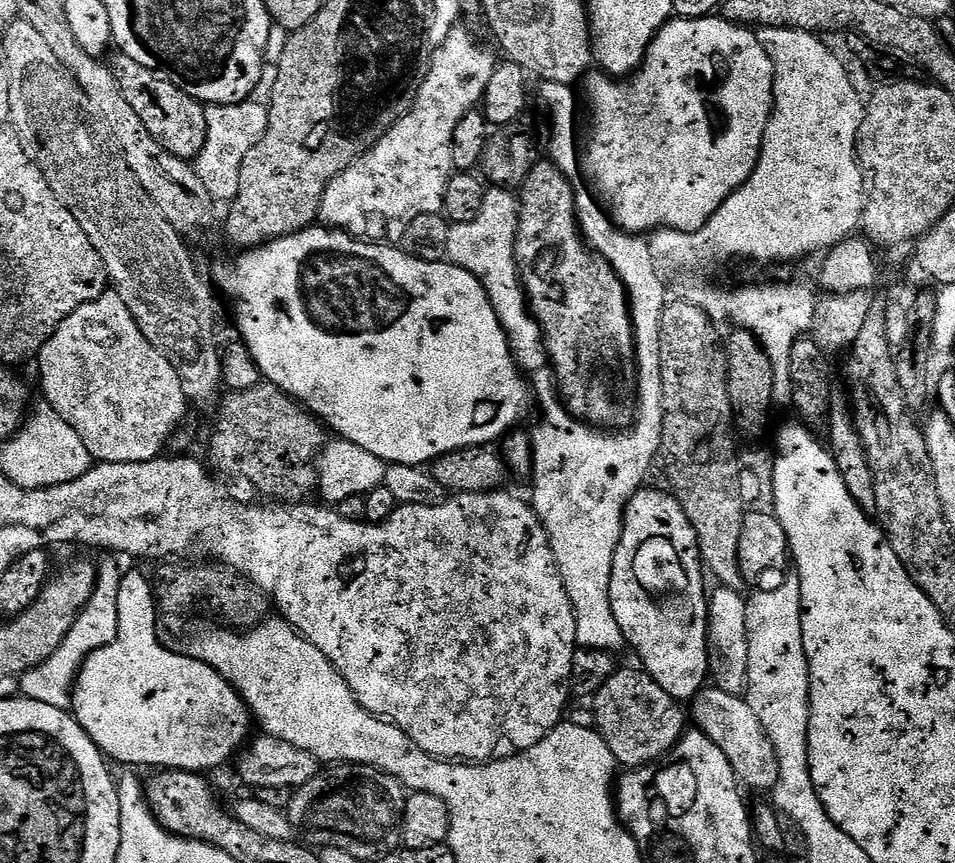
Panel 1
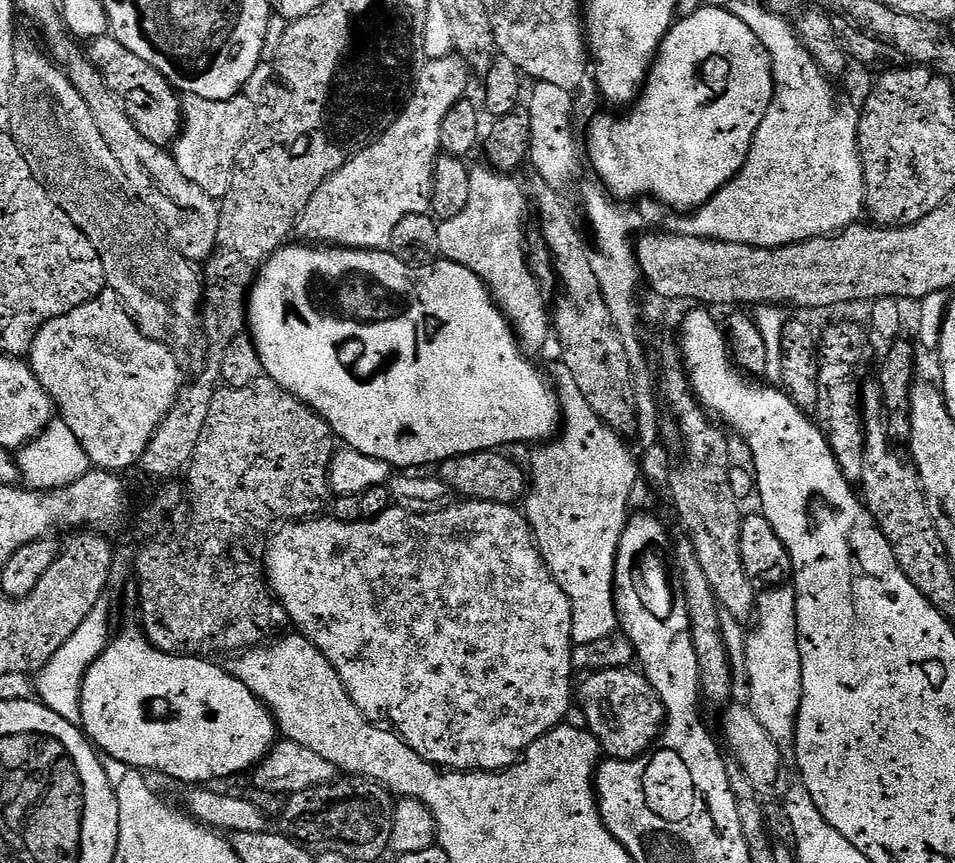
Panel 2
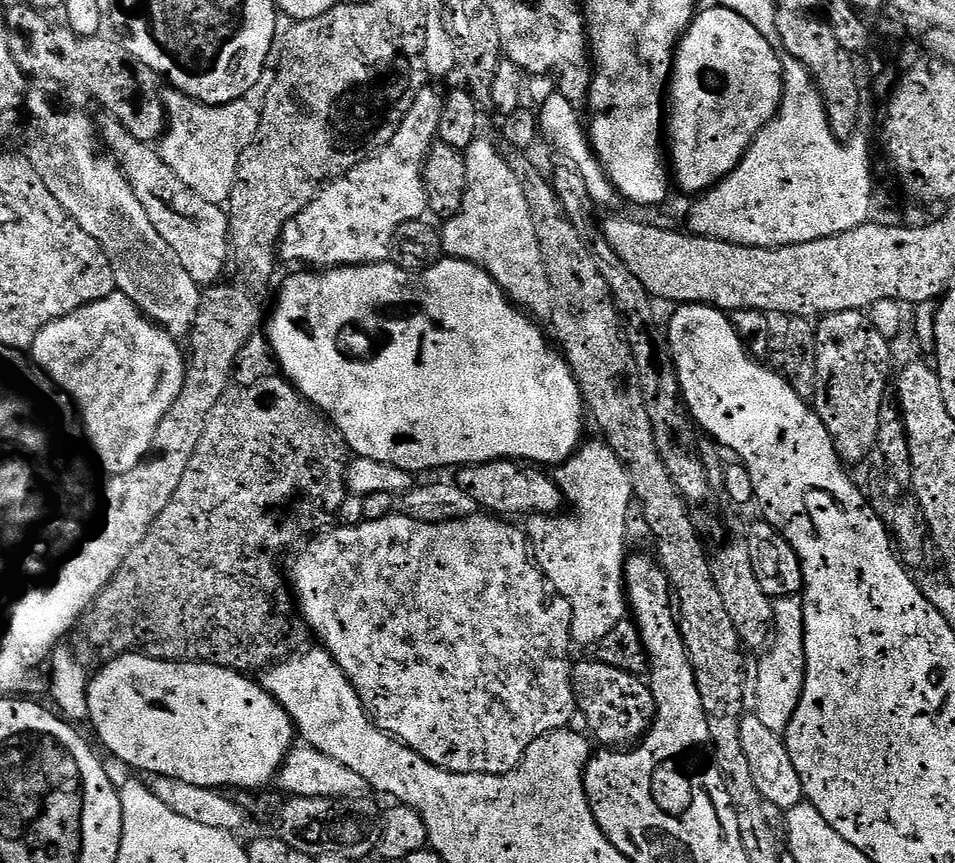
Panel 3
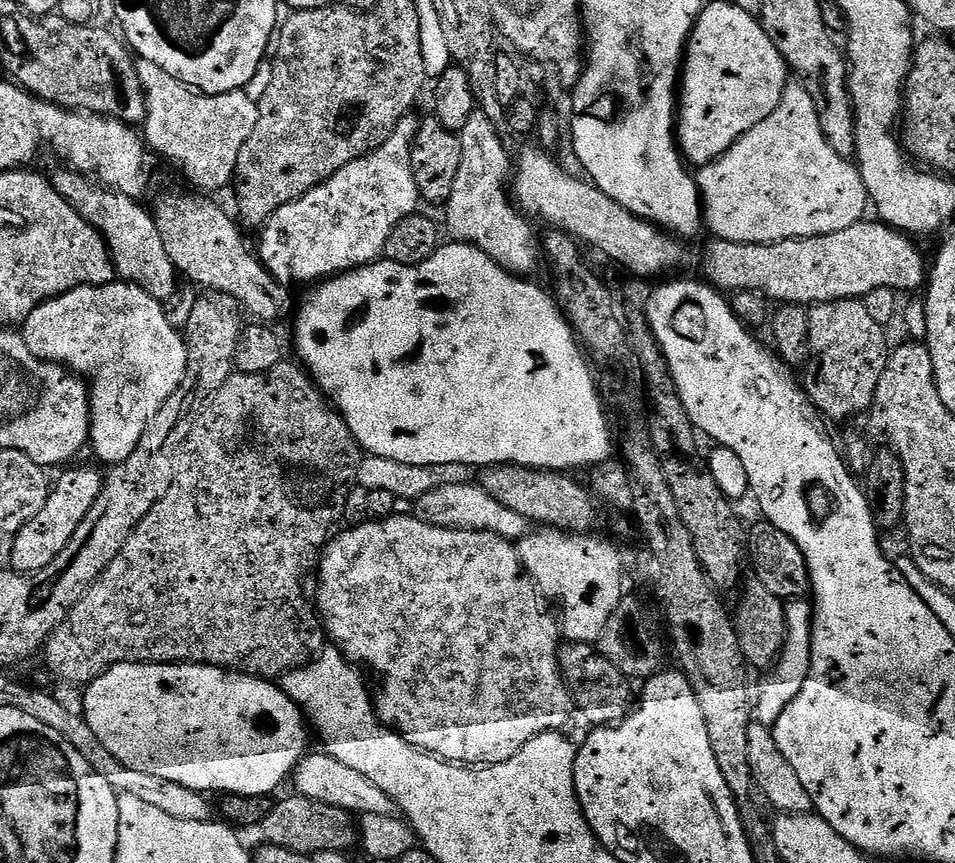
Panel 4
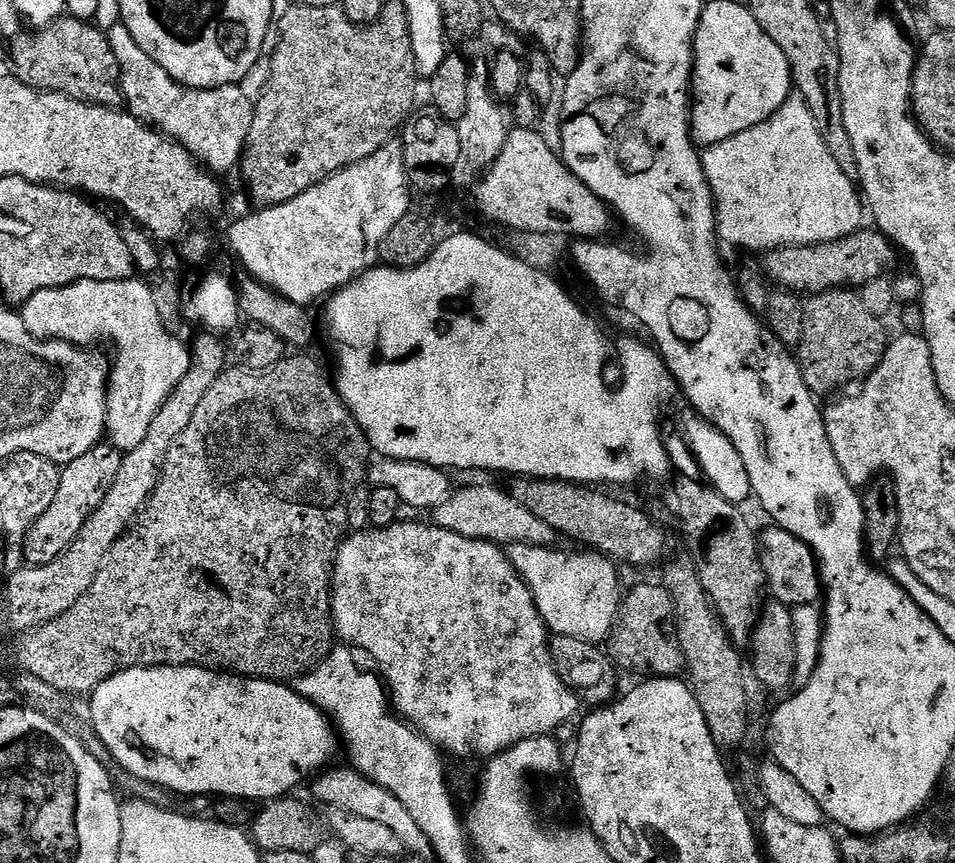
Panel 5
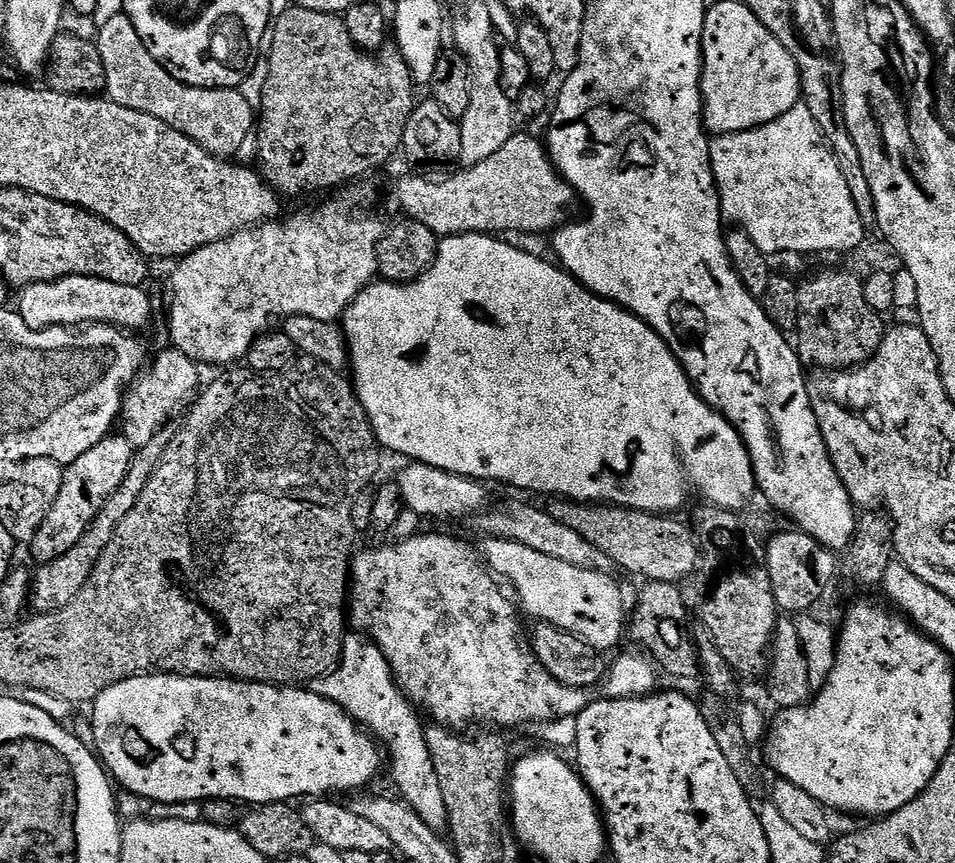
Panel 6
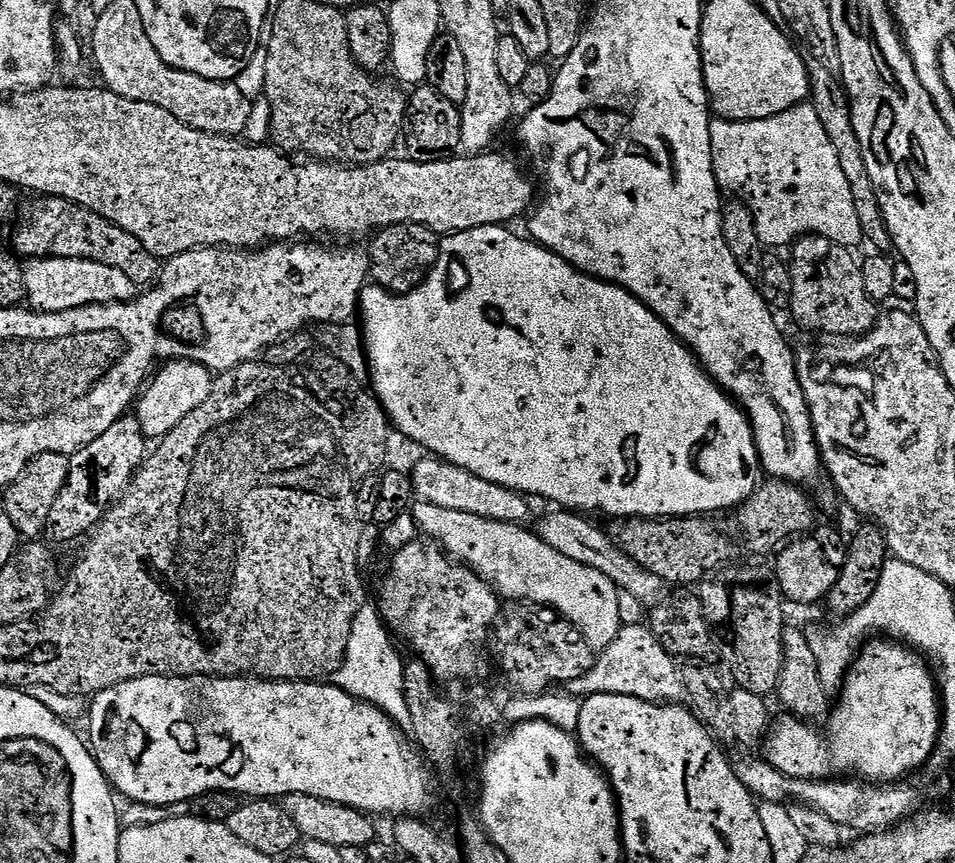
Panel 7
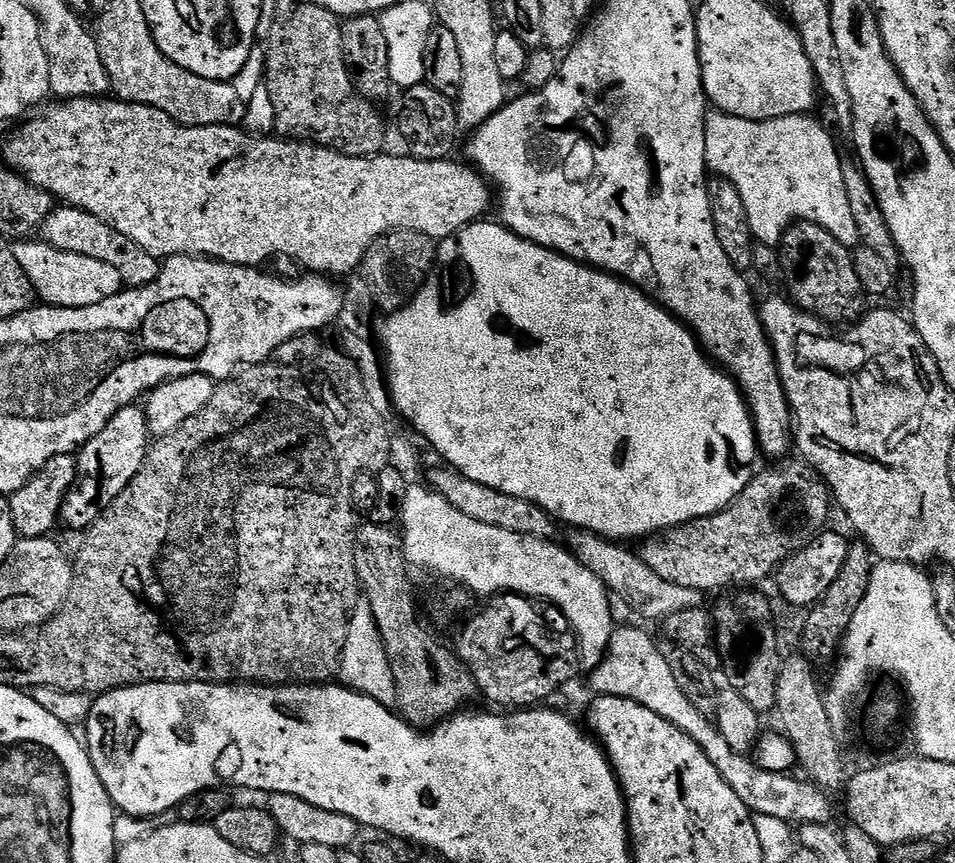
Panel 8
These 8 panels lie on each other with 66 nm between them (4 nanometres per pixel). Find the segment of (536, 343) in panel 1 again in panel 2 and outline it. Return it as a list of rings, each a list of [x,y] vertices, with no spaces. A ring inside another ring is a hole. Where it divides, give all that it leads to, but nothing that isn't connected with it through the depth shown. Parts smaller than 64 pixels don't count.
[[[492,168],[471,173],[470,202],[466,210],[439,225],[440,256],[478,274],[508,317],[521,345],[529,353],[540,352],[551,340],[553,343],[554,312],[550,306],[548,309],[548,300],[528,265],[528,252],[524,249],[524,215],[528,204],[530,208],[530,200],[524,197],[519,182],[508,177],[511,175]]]

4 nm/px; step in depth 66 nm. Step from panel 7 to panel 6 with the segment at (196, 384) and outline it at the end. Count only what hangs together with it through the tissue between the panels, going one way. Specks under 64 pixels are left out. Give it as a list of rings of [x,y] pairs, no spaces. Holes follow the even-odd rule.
[[[179,350],[171,351],[162,353],[145,372],[143,369],[127,385],[122,399],[118,424],[119,427],[124,427],[121,428],[122,434],[131,442],[133,449],[145,448],[156,437],[157,433],[165,429],[164,423],[180,407],[183,409],[197,395],[198,389],[201,387],[201,369],[196,361],[191,360],[189,356],[184,355]]]

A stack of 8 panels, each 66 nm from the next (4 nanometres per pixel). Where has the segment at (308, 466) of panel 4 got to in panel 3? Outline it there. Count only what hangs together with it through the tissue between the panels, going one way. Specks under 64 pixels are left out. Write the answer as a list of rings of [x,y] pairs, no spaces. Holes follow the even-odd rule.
[[[280,374],[268,376],[265,380],[256,380],[253,384],[244,384],[241,388],[229,387],[227,392],[220,395],[220,400],[206,418],[202,438],[198,438],[198,446],[190,458],[186,474],[182,474],[182,482],[178,482],[174,498],[170,498],[166,510],[158,514],[156,523],[152,525],[146,538],[142,538],[142,542],[138,542],[138,546],[130,550],[118,574],[114,574],[114,578],[104,587],[102,594],[98,594],[98,598],[88,610],[88,615],[84,617],[82,629],[84,628],[89,642],[94,647],[101,648],[104,652],[112,652],[108,654],[127,654],[139,649],[141,653],[159,660],[217,664],[245,674],[255,673],[255,668],[264,670],[279,661],[286,660],[301,647],[300,639],[303,638],[304,632],[306,633],[306,624],[298,611],[297,601],[286,583],[285,573],[284,576],[280,573],[280,555],[295,540],[303,541],[319,533],[329,523],[327,520],[343,506],[350,463],[348,441],[340,433],[340,429],[319,408],[309,404],[308,397],[300,392],[291,379]]]

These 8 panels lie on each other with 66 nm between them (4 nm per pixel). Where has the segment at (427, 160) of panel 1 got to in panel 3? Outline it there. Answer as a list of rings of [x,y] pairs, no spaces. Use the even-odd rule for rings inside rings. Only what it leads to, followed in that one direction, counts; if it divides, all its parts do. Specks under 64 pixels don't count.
[[[432,86],[424,87],[414,98],[410,110],[388,144],[357,160],[349,172],[325,184],[315,198],[301,209],[294,221],[296,232],[285,231],[278,249],[279,255],[283,259],[285,256],[293,260],[296,266],[343,266],[387,261],[388,251],[393,251],[394,237],[402,224],[407,220],[421,219],[425,215],[424,207],[430,204],[428,189],[425,188],[424,163],[440,135],[444,102],[445,97],[439,96]]]

